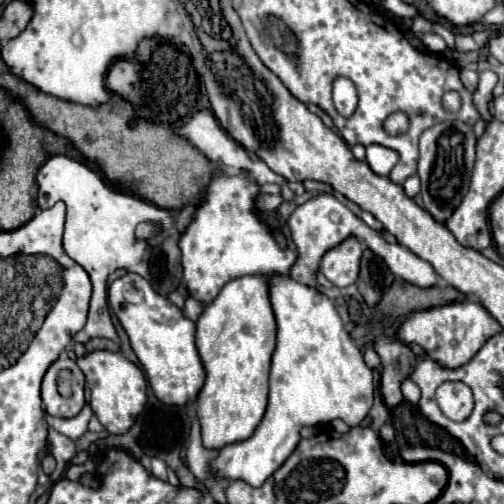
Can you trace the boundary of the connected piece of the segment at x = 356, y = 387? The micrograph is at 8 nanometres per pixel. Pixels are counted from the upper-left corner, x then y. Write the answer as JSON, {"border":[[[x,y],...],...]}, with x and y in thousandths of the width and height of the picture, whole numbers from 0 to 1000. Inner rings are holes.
{"border":[[[427,343],[411,367],[407,395],[355,474],[363,565],[375,585],[415,605],[442,565],[482,546],[522,546],[534,558],[534,597],[550,641],[550,685],[538,712],[534,804],[518,843],[478,879],[438,891],[423,931],[438,946],[478,950],[502,966],[522,962],[597,875],[593,855],[613,843],[681,831],[692,847],[720,835],[740,804],[740,748],[716,696],[681,649],[661,597],[629,573],[577,554],[589,502],[558,494],[534,450],[514,435],[506,395],[514,363],[490,343]]]}

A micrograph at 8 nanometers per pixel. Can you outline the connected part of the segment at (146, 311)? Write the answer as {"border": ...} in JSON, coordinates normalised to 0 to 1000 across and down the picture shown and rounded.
{"border":[[[252,542],[216,565],[216,605],[248,653],[312,792],[331,804],[383,796],[407,756],[407,732],[387,692],[387,641],[268,542]]]}

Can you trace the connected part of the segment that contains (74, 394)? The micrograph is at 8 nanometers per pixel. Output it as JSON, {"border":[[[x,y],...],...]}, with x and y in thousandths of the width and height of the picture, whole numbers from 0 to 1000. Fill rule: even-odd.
{"border":[[[113,712],[97,728],[85,752],[85,768],[81,768],[89,815],[105,827],[149,827],[169,804],[165,760],[169,760],[169,748],[145,712]],[[121,736],[137,736],[145,748],[145,776],[133,788],[117,780],[117,740]]]}

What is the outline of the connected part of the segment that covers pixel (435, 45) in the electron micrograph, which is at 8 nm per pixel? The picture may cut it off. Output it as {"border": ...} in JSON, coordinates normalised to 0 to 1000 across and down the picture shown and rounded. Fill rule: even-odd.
{"border":[[[839,65],[839,69],[831,69],[831,77],[835,77],[835,81],[839,81],[839,89],[843,89],[851,101],[859,101],[859,105],[879,105],[879,101],[887,97],[883,81],[879,81],[871,69]]]}

